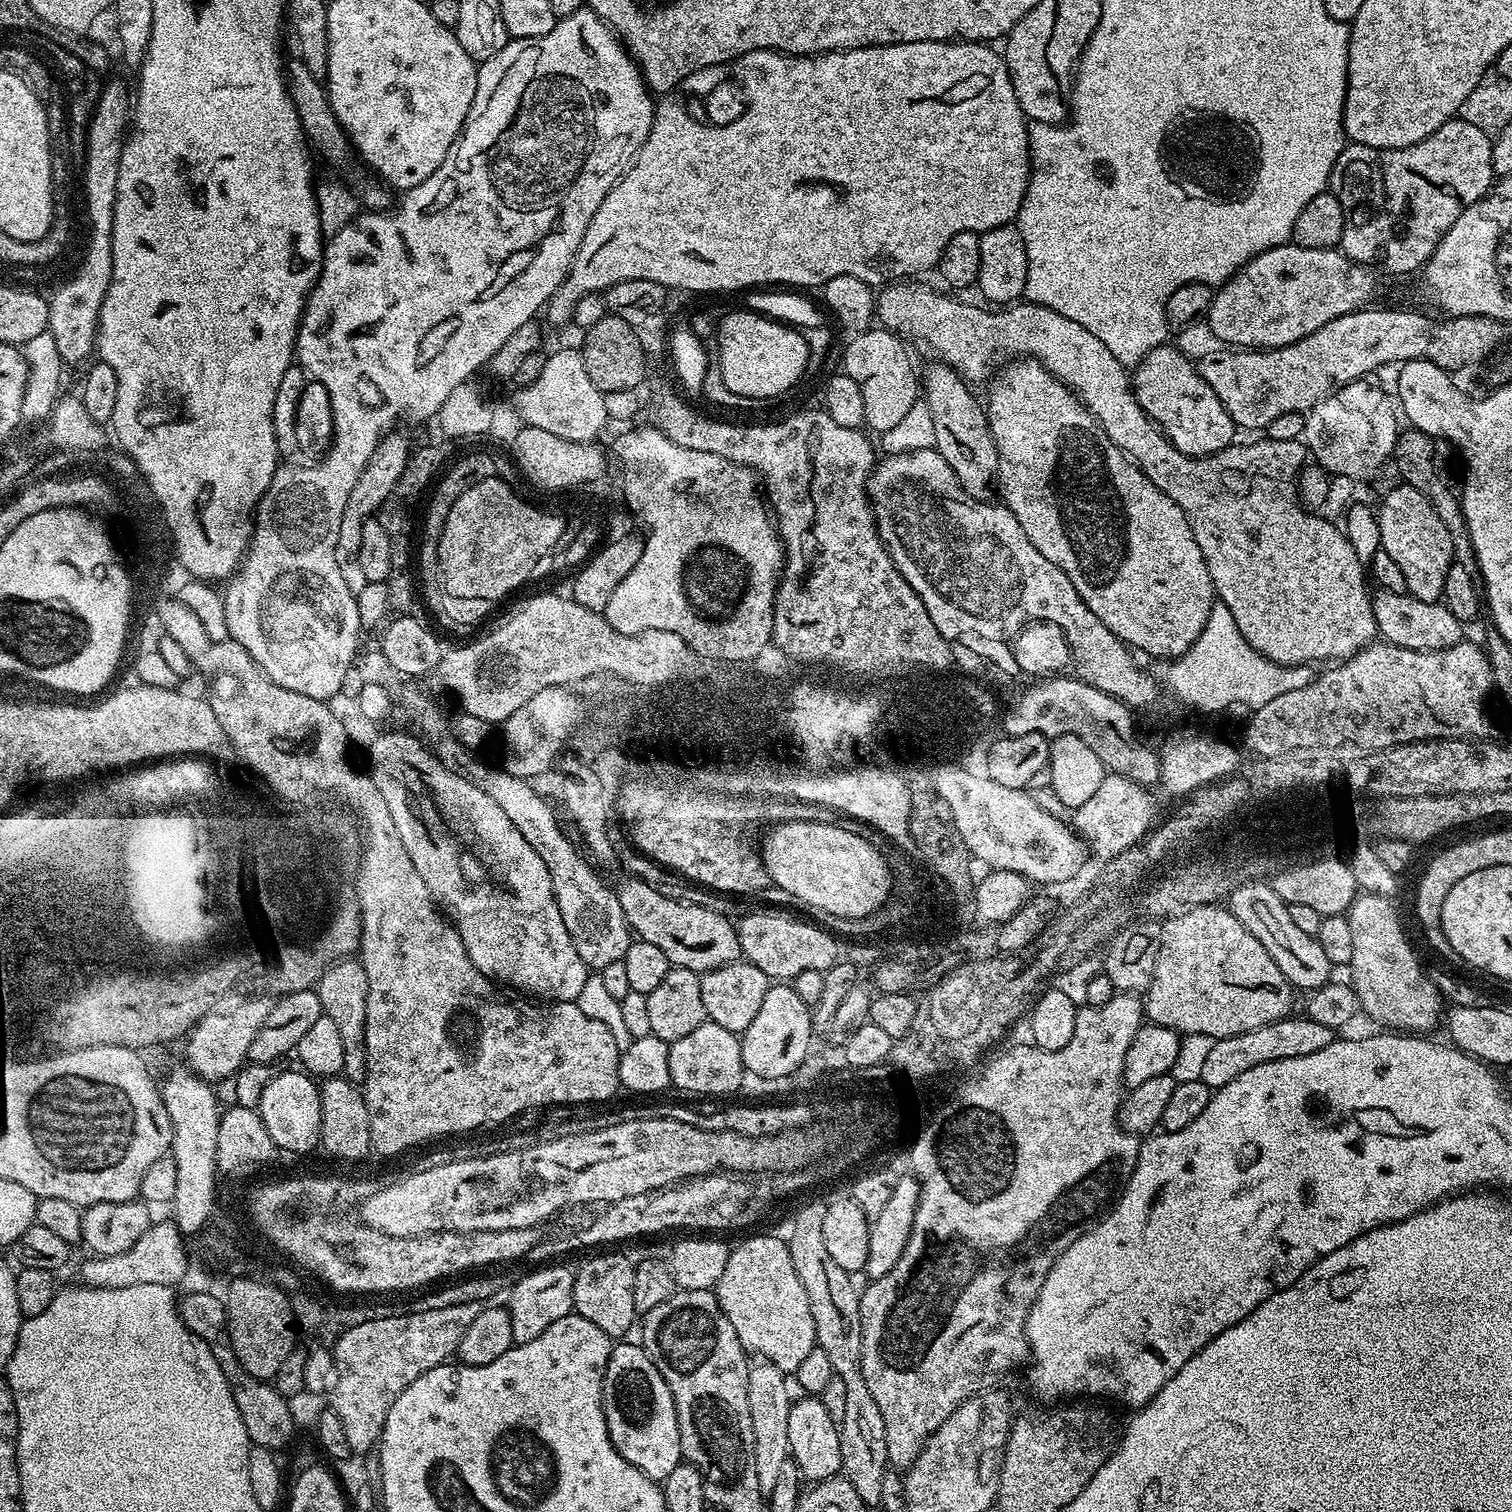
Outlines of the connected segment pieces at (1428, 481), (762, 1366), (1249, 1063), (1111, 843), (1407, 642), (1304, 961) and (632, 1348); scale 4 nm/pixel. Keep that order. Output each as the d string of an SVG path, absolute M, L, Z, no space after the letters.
M1409 427L1401 431L1397 438L1396 449L1394 453L1394 467L1398 473L1399 479L1403 483L1409 484L1414 490L1421 492L1424 497L1434 506L1434 510L1438 514L1438 518L1442 518L1442 526L1446 526L1446 530L1450 530L1450 538L1452 539L1452 555L1454 562L1458 566L1462 566L1466 570L1466 574L1470 574L1470 578L1474 581L1480 580L1480 567L1476 561L1476 551L1470 542L1470 534L1466 526L1466 518L1464 511L1460 505L1460 496L1454 494L1444 485L1444 480L1440 477L1440 472L1436 469L1436 444L1437 441L1431 436L1427 436L1425 432L1420 432L1417 428Z
M755 1361L748 1370L747 1397L750 1400L751 1422L754 1429L754 1460L759 1490L765 1496L774 1490L782 1462L789 1459L787 1423L792 1397L786 1384L787 1377L774 1363Z
M1285 1018L1278 1022L1270 1022L1266 1026L1258 1026L1254 1030L1246 1030L1242 1034L1212 1040L1208 1053L1200 1060L1199 1080L1207 1088L1215 1090L1234 1082L1238 1074L1246 1074L1246 1070L1262 1066L1262 1062L1278 1062L1278 1058L1302 1058L1332 1044L1334 1029L1330 1026L1322 1026L1322 1022L1314 1022L1307 1018L1292 1019Z
M1108 774L1095 794L1071 813L1070 823L1076 835L1084 841L1091 853L1093 850L1100 856L1101 861L1112 859L1129 848L1128 844L1132 844L1132 840L1136 840L1136 836L1144 832L1144 828L1150 828L1148 820L1157 823L1156 804L1144 792L1147 792L1145 785L1125 776Z
M1377 589L1372 595L1372 613L1375 616L1376 628L1379 635L1387 642L1400 645L1406 649L1446 649L1463 641L1464 624L1450 613L1441 601L1434 603L1422 602L1421 599L1414 598L1408 593L1394 594L1393 591Z
M1251 882L1236 890L1226 903L1227 910L1262 942L1262 946L1272 958L1282 974L1293 984L1295 989L1308 988L1315 990L1322 985L1329 983L1331 972L1334 972L1334 965L1326 958L1322 951L1320 941L1310 934L1302 934L1298 926L1294 926L1294 918L1290 918L1288 905L1276 897L1271 883Z
M626 1342L613 1347L602 1382L602 1406L610 1442L626 1462L645 1472L652 1480L662 1482L670 1470L682 1462L678 1414L672 1391L643 1346L622 1343Z

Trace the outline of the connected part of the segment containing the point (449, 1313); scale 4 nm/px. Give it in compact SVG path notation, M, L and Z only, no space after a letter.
M459 1304L442 1310L409 1310L405 1316L389 1314L377 1320L363 1320L336 1339L334 1360L338 1367L330 1384L330 1410L342 1421L342 1430L346 1430L346 1442L350 1442L353 1454L368 1452L371 1448L373 1451L379 1445L386 1414L390 1414L390 1406L394 1406L398 1394L410 1382L422 1378L426 1370L437 1368L456 1356L462 1334L466 1334L480 1310L480 1304Z

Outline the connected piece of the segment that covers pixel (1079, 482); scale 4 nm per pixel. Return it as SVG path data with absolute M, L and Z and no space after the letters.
M1016 358L1005 363L991 377L987 388L986 411L990 434L996 443L995 483L998 488L1000 484L1001 497L999 496L999 499L1004 507L1012 511L1014 518L1018 518L1018 526L1022 526L1026 538L1030 538L1030 542L1034 542L1034 546L1038 546L1040 553L1045 558L1050 558L1050 562L1054 562L1054 566L1058 566L1058 570L1062 570L1066 574L1066 578L1070 578L1070 582L1074 582L1074 590L1078 590L1082 602L1086 602L1086 606L1090 606L1090 610L1094 610L1094 614L1098 614L1098 618L1102 618L1102 622L1119 640L1123 640L1127 645L1135 641L1139 645L1139 653L1145 657L1171 656L1171 658L1177 658L1186 650L1190 650L1190 646L1194 646L1194 642L1202 634L1202 630L1210 618L1217 594L1215 588L1212 587L1206 558L1202 558L1202 550L1198 550L1194 530L1184 511L1170 497L1162 494L1162 490L1158 490L1158 486L1154 486L1154 482L1150 482L1150 478L1146 478L1146 474L1142 474L1140 467L1133 464L1122 449L1114 446L1114 442L1110 442L1110 438L1104 433L1092 411L1058 377L1047 372L1039 360Z

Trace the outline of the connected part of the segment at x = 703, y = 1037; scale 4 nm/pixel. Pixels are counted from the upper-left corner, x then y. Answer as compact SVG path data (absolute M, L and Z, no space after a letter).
M711 1022L690 1030L686 1038L678 1038L669 1043L671 1087L684 1092L697 1092L700 1096L724 1096L732 1092L746 1077L742 1062L740 1036Z

